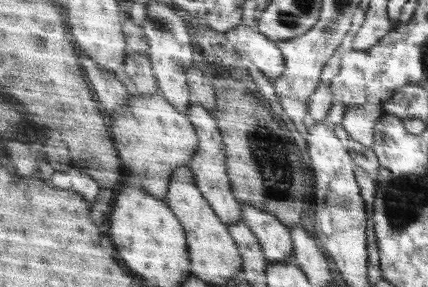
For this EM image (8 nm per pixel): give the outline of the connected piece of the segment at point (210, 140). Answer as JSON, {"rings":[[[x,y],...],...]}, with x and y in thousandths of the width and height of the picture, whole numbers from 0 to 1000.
{"rings":[[[458,359],[442,362],[432,383],[437,411],[456,443],[456,456],[465,477],[465,516],[456,540],[446,551],[442,585],[456,610],[456,638],[463,645],[474,686],[481,690],[486,711],[500,728],[523,784],[551,780],[565,770],[565,746],[561,746],[561,711],[556,697],[542,683],[537,669],[537,617],[530,610],[530,533],[528,505],[519,502],[521,467],[509,460],[505,425],[491,390],[486,390],[472,366]]]}

